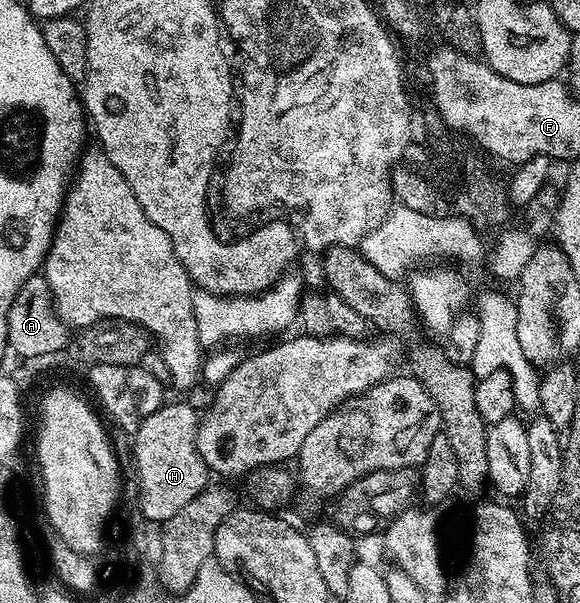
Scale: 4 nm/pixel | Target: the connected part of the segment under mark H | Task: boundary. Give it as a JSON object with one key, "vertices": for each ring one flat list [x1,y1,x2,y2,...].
{"vertices":[[163,403,161,408,148,414,144,422,133,433,134,440,134,472,138,475,138,508,140,516,156,523,163,523,168,518,173,518,180,510,196,498,201,491,207,488,208,469,200,458,198,449,198,421,199,413,194,413,190,404]]}

